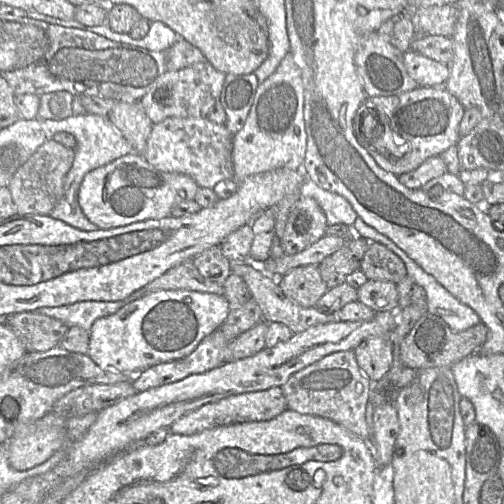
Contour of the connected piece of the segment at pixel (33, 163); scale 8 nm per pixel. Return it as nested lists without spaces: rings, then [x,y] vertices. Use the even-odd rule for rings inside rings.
[[[51,139],[43,143],[14,173],[8,184],[20,214],[49,215],[64,194],[65,177],[75,157],[75,150]]]

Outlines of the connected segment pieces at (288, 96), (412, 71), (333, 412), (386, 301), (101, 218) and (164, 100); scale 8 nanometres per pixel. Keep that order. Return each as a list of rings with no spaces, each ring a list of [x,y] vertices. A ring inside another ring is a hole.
[[[289,52],[277,69],[259,83],[244,126],[233,135],[232,161],[238,182],[261,172],[288,168],[302,170],[307,147],[301,71]]]
[[[411,50],[404,53],[403,62],[411,78],[419,86],[444,87],[449,74],[449,65],[431,60]]]
[[[353,350],[339,351],[293,374],[281,386],[287,407],[301,414],[327,418],[350,430],[360,438],[370,438],[366,421],[370,380],[359,368]]]
[[[367,280],[358,289],[358,301],[375,312],[397,311],[397,284],[390,281]]]
[[[131,152],[88,172],[81,182],[78,202],[85,216],[100,229],[110,229],[148,219],[162,219],[171,214],[173,206],[194,200],[199,185],[186,174],[164,172],[149,164],[142,155]]]
[[[208,61],[164,72],[139,100],[153,124],[167,118],[205,118],[219,101],[226,74],[217,71]]]

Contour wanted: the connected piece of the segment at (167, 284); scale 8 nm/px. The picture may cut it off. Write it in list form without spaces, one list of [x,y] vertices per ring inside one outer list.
[[[193,260],[186,261],[169,269],[152,282],[145,285],[144,289],[133,292],[123,300],[130,303],[150,292],[159,290],[193,290],[224,295],[223,285],[204,278],[192,261]]]

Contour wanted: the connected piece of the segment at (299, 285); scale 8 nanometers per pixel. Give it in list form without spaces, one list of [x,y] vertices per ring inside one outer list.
[[[298,266],[277,279],[283,293],[296,304],[314,307],[329,290],[322,280],[318,266]]]

